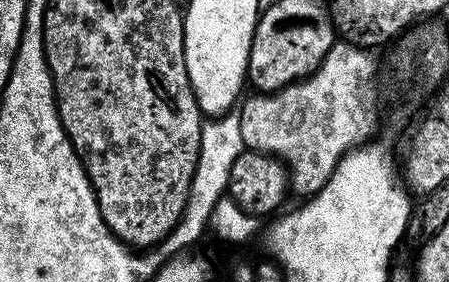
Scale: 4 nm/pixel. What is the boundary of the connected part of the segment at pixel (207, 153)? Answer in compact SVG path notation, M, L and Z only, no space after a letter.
M234 107L226 114L204 122L202 126L200 155L197 160L196 173L192 179L192 187L189 190L189 199L185 203L185 214L181 216L181 222L173 228L173 232L163 242L163 249L166 249L166 254L169 255L184 250L181 249L184 245L195 244L200 239L201 232L206 232L212 209L226 192L231 164L239 154L245 151L242 143L240 108Z

